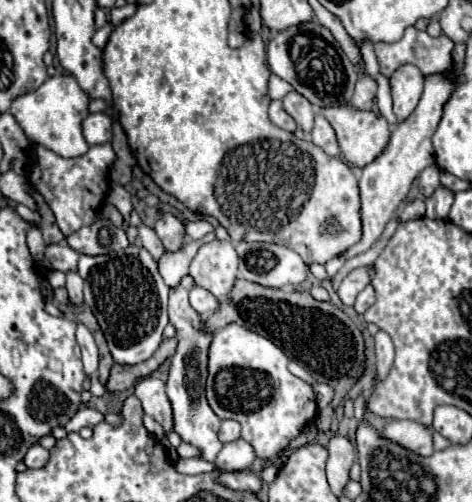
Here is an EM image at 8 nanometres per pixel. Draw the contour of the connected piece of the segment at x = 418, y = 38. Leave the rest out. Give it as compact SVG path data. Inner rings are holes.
M409 27L397 43L375 43L375 53L381 65L381 73L391 77L391 73L403 65L413 63L421 69L423 75L433 75L447 71L451 61L454 43L447 37L431 37L427 31L417 31Z

